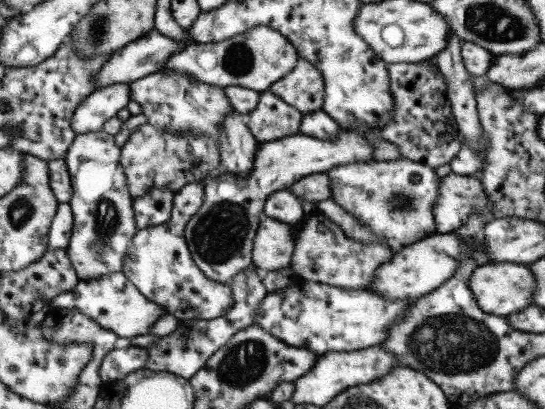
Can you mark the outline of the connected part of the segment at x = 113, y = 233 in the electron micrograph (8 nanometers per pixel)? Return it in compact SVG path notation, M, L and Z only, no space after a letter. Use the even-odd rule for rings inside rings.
M101 129L75 135L63 159L72 187L68 201L72 232L65 251L79 280L120 272L125 249L137 230L132 199L119 158L120 148L114 144L114 135Z

